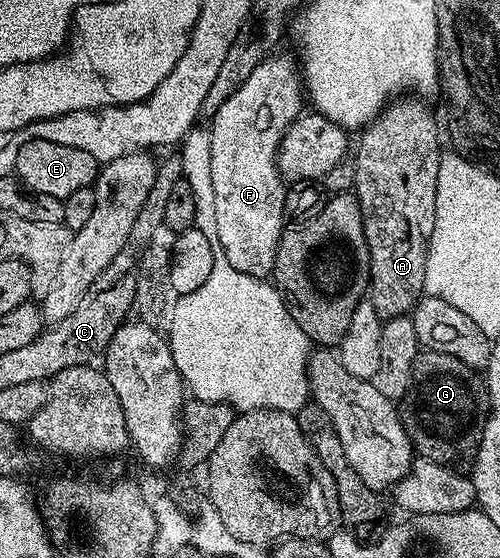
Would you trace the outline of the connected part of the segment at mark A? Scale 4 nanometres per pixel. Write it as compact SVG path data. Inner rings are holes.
M420 97L389 102L380 116L359 132L360 144L354 147L354 194L360 202L370 249L370 302L384 321L408 315L424 295L428 238L434 229L438 161L442 154L436 119L424 103Z

